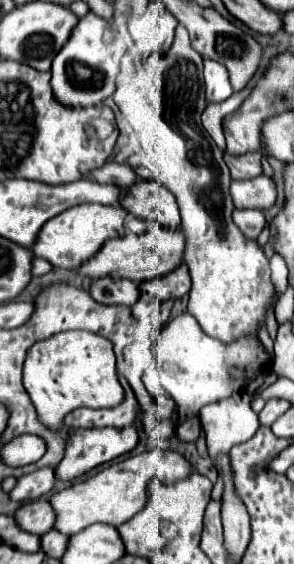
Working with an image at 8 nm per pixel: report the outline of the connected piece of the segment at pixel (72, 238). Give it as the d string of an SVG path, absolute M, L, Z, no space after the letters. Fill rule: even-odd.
M78 205L72 209L66 209L64 213L50 219L38 233L32 253L34 257L42 257L50 261L54 267L60 269L74 269L82 265L86 259L90 259L106 239L112 239L114 235L124 233L124 219L128 211L122 205Z

